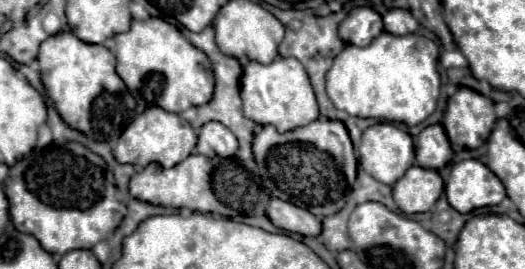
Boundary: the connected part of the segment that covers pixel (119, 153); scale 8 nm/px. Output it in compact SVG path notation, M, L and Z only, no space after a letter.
M149 106L123 130L113 154L119 162L127 164L147 166L149 162L157 162L163 168L171 168L181 160L185 160L193 152L195 144L197 144L197 134L193 132L187 120L183 120L179 114L159 110L159 106Z

